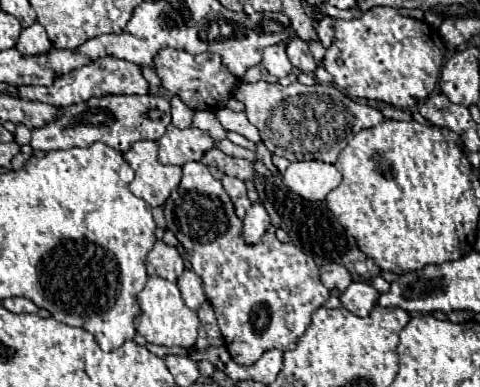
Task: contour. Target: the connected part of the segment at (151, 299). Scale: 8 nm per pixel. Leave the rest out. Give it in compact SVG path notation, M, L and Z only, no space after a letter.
M151 276L145 288L137 294L137 304L141 308L141 314L135 318L137 334L141 334L147 342L159 346L183 346L183 348L195 346L199 318L197 312L185 306L175 282L169 282L161 276Z

